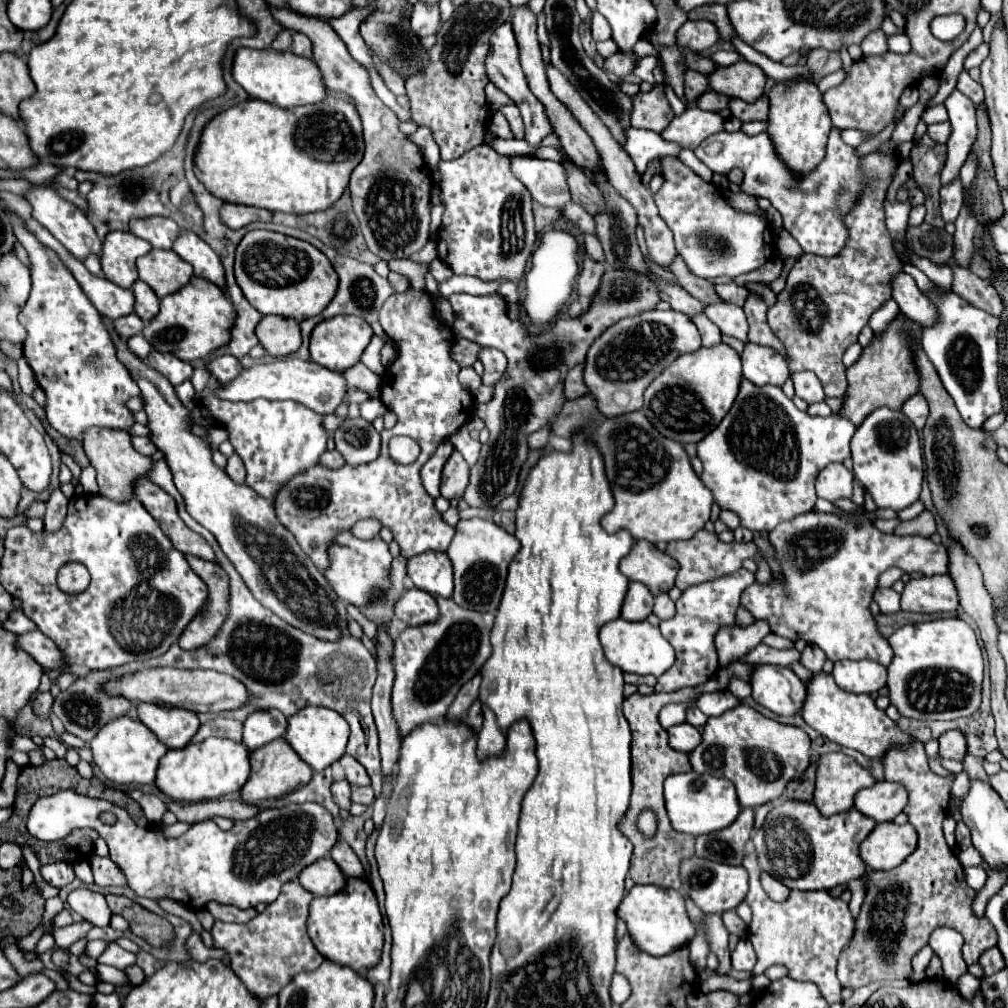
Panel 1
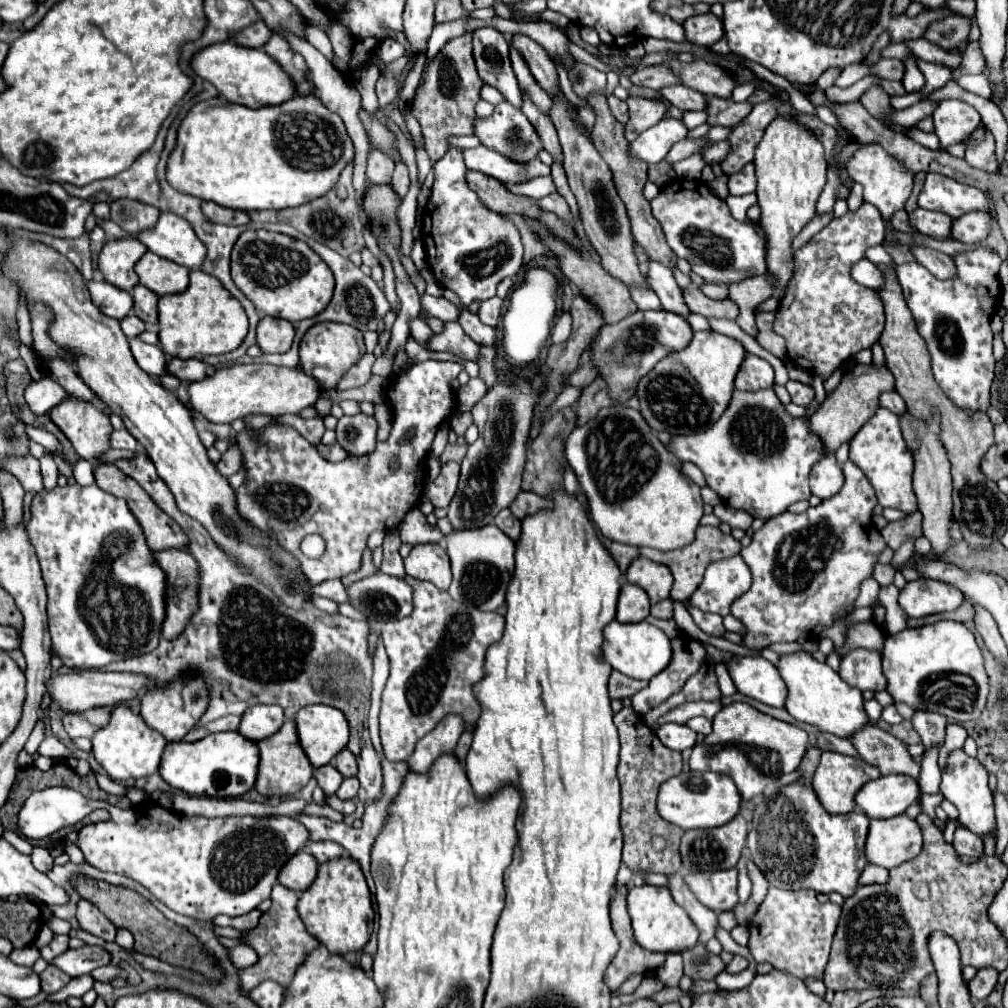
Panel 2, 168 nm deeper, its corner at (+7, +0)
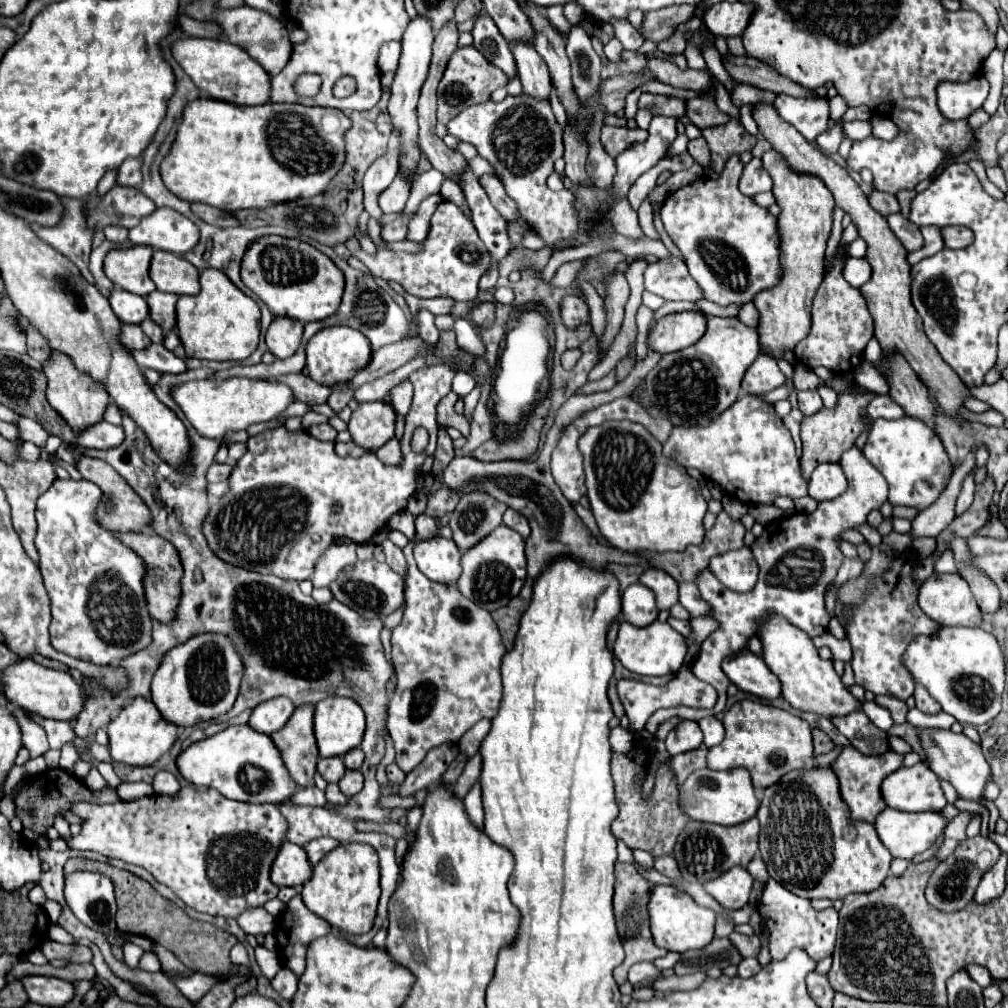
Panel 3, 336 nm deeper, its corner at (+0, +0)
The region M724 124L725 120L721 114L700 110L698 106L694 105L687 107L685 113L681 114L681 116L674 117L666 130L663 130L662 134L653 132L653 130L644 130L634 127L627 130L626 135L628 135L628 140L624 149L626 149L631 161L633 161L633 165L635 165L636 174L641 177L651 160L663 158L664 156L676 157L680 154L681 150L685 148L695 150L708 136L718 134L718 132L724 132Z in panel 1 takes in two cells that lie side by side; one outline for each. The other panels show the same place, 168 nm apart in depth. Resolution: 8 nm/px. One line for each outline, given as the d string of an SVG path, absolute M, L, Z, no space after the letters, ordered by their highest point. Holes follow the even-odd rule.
M694 105L687 107L681 116L674 117L661 136L665 141L678 144L681 149L695 150L708 136L724 132L724 124L721 114L700 110Z
M632 127L627 130L627 143L624 146L629 154L636 174L641 177L647 165L655 158L676 157L681 152L681 146L674 142L662 139L661 134L653 130L644 130Z

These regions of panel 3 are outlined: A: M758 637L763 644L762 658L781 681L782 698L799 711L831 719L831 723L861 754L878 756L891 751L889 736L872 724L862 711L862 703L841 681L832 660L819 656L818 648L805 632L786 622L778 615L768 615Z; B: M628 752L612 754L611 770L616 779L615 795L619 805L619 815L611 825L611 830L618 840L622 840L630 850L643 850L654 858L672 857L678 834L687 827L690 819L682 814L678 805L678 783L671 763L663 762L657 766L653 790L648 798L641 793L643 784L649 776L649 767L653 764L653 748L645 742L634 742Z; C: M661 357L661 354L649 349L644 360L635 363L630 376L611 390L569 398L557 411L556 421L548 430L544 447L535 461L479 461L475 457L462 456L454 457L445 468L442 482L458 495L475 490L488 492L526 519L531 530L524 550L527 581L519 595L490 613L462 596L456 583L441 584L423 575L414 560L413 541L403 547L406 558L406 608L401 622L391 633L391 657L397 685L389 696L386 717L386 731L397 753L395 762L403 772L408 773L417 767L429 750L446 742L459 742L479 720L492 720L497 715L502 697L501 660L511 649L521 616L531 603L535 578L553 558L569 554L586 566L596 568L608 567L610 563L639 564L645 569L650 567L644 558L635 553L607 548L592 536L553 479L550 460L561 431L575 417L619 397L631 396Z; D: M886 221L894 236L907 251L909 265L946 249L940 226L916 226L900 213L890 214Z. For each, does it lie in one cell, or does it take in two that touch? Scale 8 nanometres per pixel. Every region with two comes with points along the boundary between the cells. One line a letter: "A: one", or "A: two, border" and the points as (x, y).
A: two, border (861, 711), (857, 710), (831, 719)
B: one
C: two, border (492, 613), (492, 619), (496, 623), (506, 650)
D: two, border (920, 227), (919, 231), (923, 239), (922, 247), (908, 253)

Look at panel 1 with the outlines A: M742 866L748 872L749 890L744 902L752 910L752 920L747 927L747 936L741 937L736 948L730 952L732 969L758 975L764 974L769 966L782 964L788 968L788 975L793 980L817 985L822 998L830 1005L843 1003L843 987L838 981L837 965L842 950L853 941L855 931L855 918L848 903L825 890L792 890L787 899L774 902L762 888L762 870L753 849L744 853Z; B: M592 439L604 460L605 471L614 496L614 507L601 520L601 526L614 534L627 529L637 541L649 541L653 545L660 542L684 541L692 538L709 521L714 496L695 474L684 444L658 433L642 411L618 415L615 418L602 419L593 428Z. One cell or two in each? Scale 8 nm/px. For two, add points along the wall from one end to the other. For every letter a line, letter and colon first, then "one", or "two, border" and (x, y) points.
A: two, border (747, 936), (755, 954), (752, 972)
B: one

